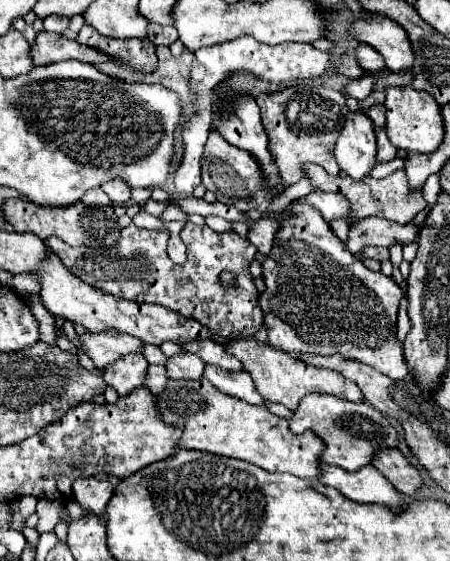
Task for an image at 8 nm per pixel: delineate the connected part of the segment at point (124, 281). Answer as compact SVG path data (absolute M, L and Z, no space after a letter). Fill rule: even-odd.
M186 223L180 231L180 239L188 245L188 261L184 265L174 265L166 255L166 243L170 233L162 231L148 231L136 225L128 225L122 229L126 233L126 241L118 241L116 247L94 249L94 247L68 247L62 239L46 239L48 249L56 253L64 265L82 281L92 287L102 289L104 293L112 293L122 299L130 299L136 303L154 303L184 317L192 317L214 337L230 339L230 337L250 337L262 327L262 311L256 305L258 291L254 287L252 275L248 271L256 247L242 239L236 231L216 233L208 225L194 225ZM230 271L234 273L234 283L222 285L220 273Z

